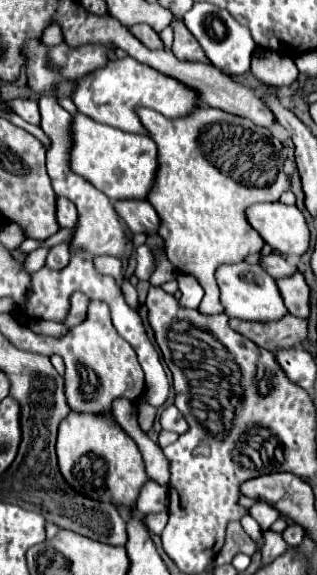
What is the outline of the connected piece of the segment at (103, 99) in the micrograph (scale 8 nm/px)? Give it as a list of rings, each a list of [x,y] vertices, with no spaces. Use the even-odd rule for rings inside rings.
[[[131,56],[123,60],[111,58],[105,68],[99,68],[81,82],[77,82],[73,102],[81,114],[93,118],[95,122],[109,124],[123,132],[135,132],[145,136],[149,136],[149,132],[145,130],[145,126],[141,126],[141,120],[137,118],[139,106],[153,108],[167,118],[183,118],[189,116],[195,108],[199,108],[197,90],[189,90],[187,86],[177,82],[177,78],[169,78],[167,74],[153,70],[151,66],[141,64]]]

